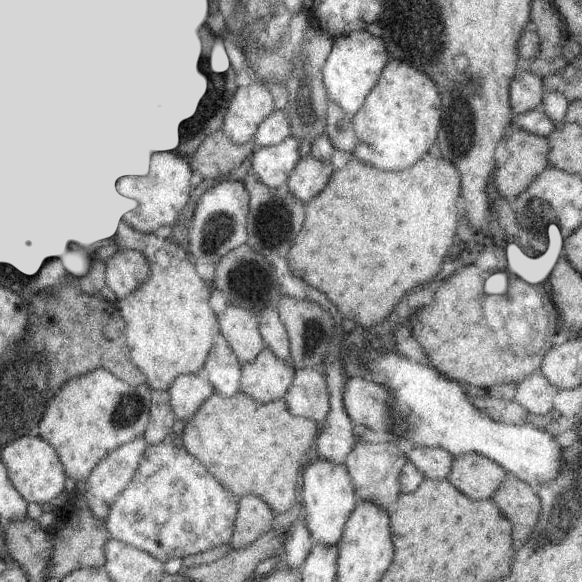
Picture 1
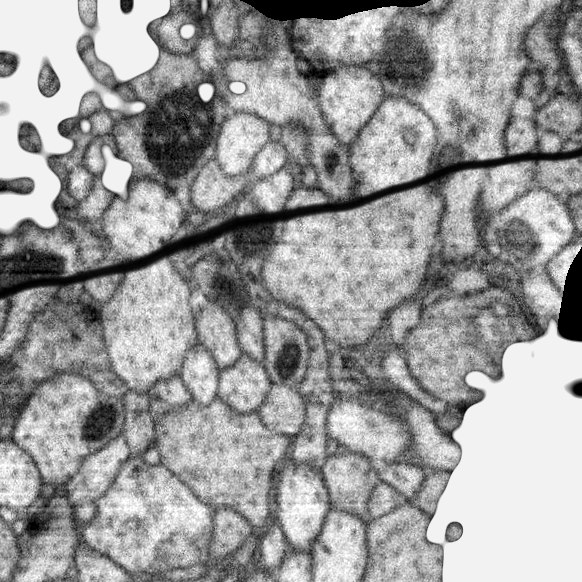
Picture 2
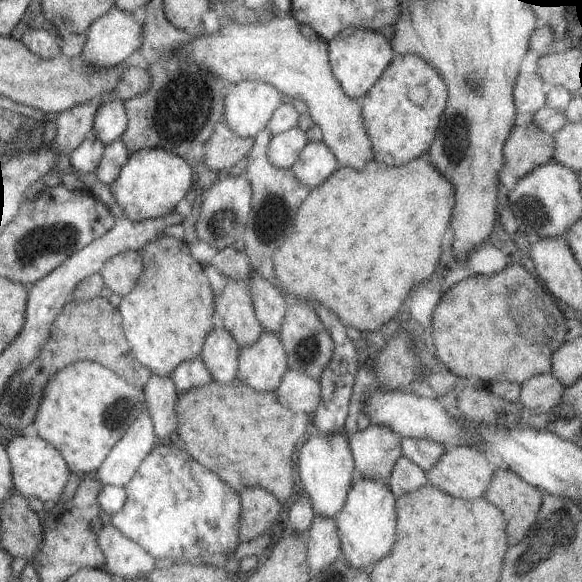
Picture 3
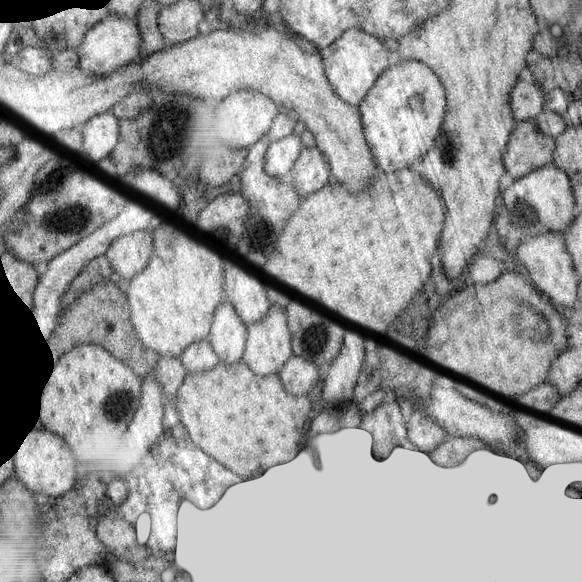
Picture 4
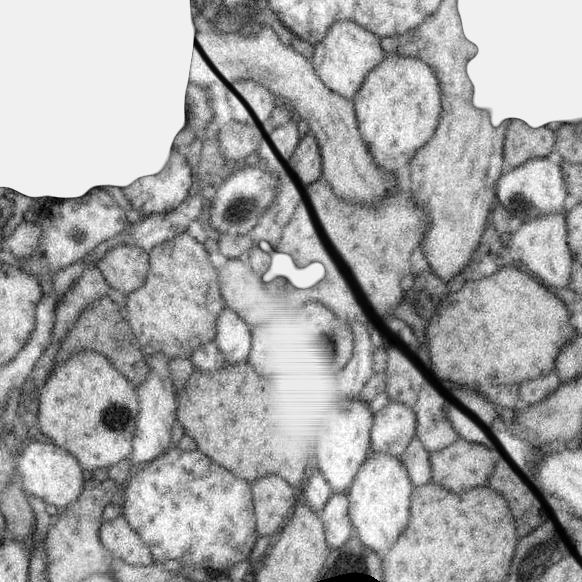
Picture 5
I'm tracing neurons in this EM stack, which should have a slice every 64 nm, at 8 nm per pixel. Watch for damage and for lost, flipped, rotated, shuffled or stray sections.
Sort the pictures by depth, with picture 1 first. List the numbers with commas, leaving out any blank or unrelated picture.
1, 2, 3, 4, 5

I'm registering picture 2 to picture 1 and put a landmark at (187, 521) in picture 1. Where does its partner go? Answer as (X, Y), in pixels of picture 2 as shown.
(161, 536)

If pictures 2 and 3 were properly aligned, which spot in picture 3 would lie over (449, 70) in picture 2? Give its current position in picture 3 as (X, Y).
(454, 30)

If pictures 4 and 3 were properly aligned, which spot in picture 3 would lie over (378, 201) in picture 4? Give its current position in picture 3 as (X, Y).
(383, 192)

